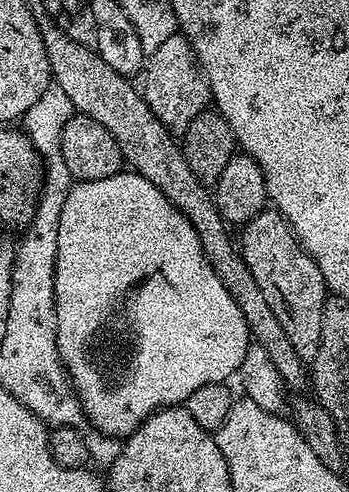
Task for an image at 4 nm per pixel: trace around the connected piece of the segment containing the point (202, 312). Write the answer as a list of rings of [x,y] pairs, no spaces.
[[[133,170],[117,172],[116,174],[112,174],[112,178],[77,181],[73,190],[68,194],[68,199],[64,202],[64,210],[60,213],[60,234],[56,234],[54,305],[56,306],[56,318],[58,319],[58,333],[56,334],[58,357],[62,360],[62,367],[66,369],[74,385],[75,392],[78,393],[78,400],[82,403],[82,409],[86,411],[86,419],[93,427],[98,428],[104,434],[119,438],[125,438],[132,435],[132,433],[135,432],[153,412],[158,412],[162,408],[173,408],[181,405],[194,391],[199,390],[202,386],[207,386],[208,383],[229,381],[229,376],[232,375],[233,372],[235,375],[235,373],[241,369],[242,363],[244,362],[244,354],[248,350],[248,346],[252,343],[250,328],[246,325],[244,314],[240,314],[240,306],[236,306],[232,294],[228,294],[228,290],[224,290],[224,282],[220,282],[216,270],[212,270],[212,266],[208,262],[208,258],[200,246],[200,238],[196,234],[196,230],[192,230],[192,222],[188,222],[188,218],[184,218],[184,214],[180,214],[180,210],[176,210],[176,206],[172,206],[172,202],[168,202],[168,198],[164,198],[164,194],[160,194],[160,190],[156,190],[156,186],[152,186],[152,182],[148,182],[148,178],[144,178],[139,172]]]

